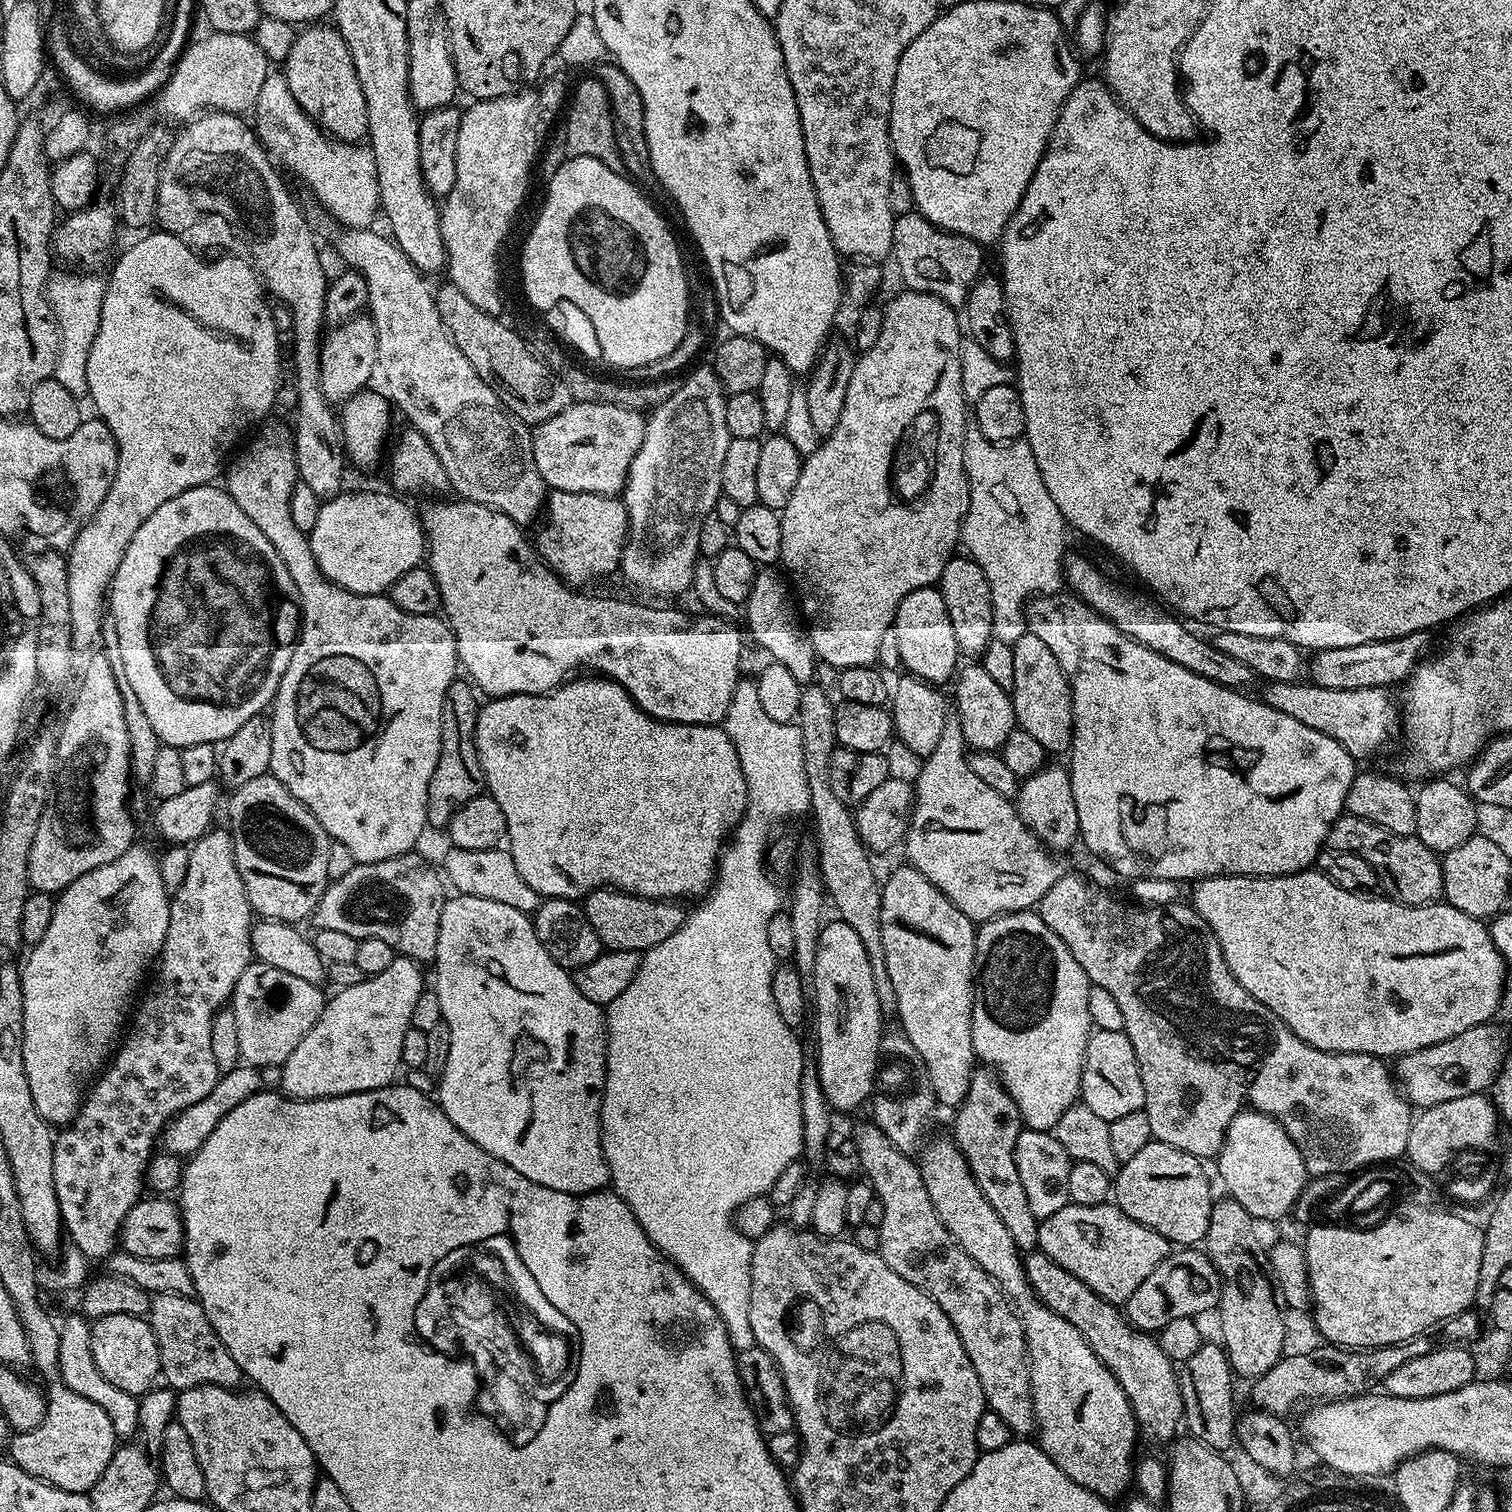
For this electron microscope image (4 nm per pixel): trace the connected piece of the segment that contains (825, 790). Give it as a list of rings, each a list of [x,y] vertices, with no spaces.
[[[808,686],[801,691],[798,713],[798,723],[802,730],[802,763],[806,765],[806,782],[810,786],[810,802],[812,803],[810,817],[812,816],[812,824],[816,827],[814,855],[818,861],[827,899],[830,901],[831,907],[832,904],[836,907],[835,915],[848,923],[850,930],[854,930],[858,934],[858,938],[862,938],[862,946],[866,946],[866,954],[870,958],[870,970],[874,974],[874,990],[878,990],[880,1015],[884,1017],[885,1021],[892,1022],[897,1019],[898,994],[894,994],[894,982],[890,982],[890,974],[886,970],[884,961],[884,947],[880,941],[880,890],[882,884],[879,879],[876,881],[876,872],[872,869],[873,857],[860,840],[849,805],[843,804],[838,798],[838,794],[834,794],[834,790],[830,786],[830,758],[838,747],[834,730],[836,704],[822,689],[814,687]]]

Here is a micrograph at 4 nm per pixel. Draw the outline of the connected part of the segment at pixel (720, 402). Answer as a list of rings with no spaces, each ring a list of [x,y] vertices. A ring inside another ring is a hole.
[[[711,366],[695,368],[683,377],[684,384],[682,380],[676,393],[647,417],[642,446],[634,462],[630,462],[622,491],[628,515],[628,541],[624,543],[619,571],[624,572],[625,578],[644,598],[652,598],[648,596],[656,596],[659,592],[687,593],[691,589],[692,570],[700,556],[700,523],[713,515],[722,494],[722,461],[726,458],[726,446],[733,440],[726,430],[726,393]]]

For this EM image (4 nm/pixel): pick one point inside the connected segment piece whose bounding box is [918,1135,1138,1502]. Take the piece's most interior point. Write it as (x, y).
(1086, 1426)

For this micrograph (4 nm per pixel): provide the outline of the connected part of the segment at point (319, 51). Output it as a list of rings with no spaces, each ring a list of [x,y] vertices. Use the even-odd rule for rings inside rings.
[[[313,22],[296,32],[296,40],[289,56],[282,63],[282,74],[290,86],[290,94],[302,106],[308,117],[320,125],[333,140],[360,142],[368,134],[366,97],[354,70],[354,58],[335,27],[324,22]]]

